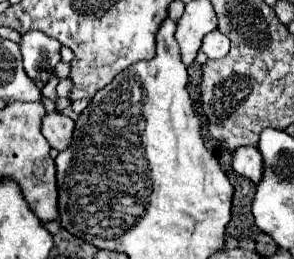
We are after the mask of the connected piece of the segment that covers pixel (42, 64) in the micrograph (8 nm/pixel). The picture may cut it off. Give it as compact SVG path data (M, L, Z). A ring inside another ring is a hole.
M28 31L22 35L22 61L30 79L38 75L46 81L56 63L60 61L60 43L42 31Z

